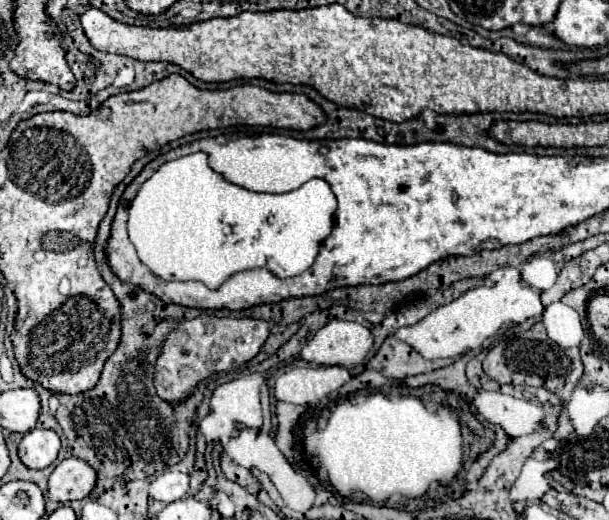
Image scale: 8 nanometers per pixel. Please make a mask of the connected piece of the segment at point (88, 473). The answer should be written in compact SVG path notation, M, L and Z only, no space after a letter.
M65 458L49 478L49 494L55 502L67 504L87 498L97 486L97 472L81 458Z

